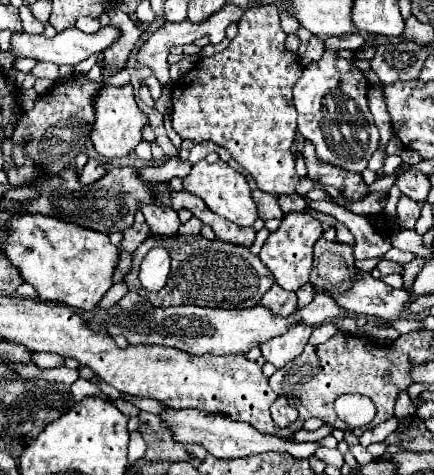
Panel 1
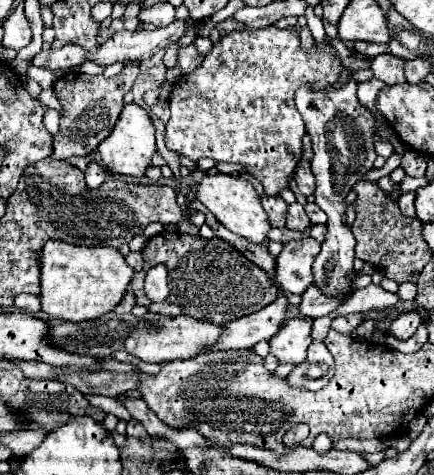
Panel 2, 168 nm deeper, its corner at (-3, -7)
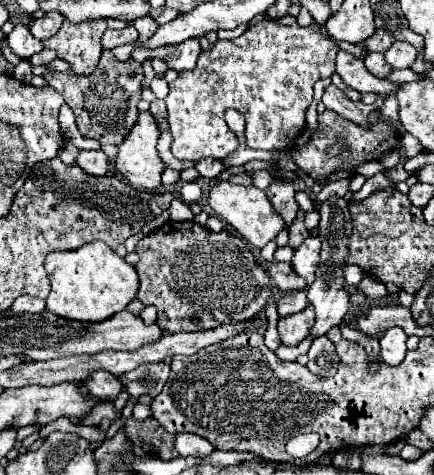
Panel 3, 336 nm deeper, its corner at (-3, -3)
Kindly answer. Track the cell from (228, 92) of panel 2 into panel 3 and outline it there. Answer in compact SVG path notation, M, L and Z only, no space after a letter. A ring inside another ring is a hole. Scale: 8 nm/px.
M264 19L252 27L248 27L236 39L218 39L212 49L202 51L196 69L180 71L180 75L170 83L170 93L166 95L168 107L168 127L174 137L172 153L176 159L198 161L202 157L224 159L228 153L238 149L238 137L224 121L226 109L238 109L246 117L246 145L250 149L266 149L266 151L290 151L296 143L296 137L302 133L306 125L306 109L312 103L312 87L318 79L332 77L336 69L336 53L338 47L332 39L320 33L316 23L308 27L282 25L272 19Z

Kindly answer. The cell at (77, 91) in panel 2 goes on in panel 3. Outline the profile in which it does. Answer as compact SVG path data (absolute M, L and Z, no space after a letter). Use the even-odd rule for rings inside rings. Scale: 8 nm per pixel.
M104 51L98 69L92 75L76 75L76 73L52 73L44 75L48 85L56 89L64 101L74 109L78 131L88 137L96 139L102 145L118 145L126 131L134 125L134 119L138 117L138 101L140 101L140 83L142 83L142 65L134 59L122 63L114 59L108 51Z

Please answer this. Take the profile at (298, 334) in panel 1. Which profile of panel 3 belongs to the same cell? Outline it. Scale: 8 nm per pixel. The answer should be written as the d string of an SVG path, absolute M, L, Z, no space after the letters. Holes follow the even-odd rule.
M306 307L306 311L280 317L278 319L278 333L282 339L282 345L298 345L304 337L308 337L310 329L314 325L314 307Z

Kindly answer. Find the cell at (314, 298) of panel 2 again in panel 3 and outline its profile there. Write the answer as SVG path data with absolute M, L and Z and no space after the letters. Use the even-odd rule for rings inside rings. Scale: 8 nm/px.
M300 289L300 291L294 291L294 293L290 293L278 301L278 313L282 317L286 317L292 313L304 311L308 305L310 305L310 301L306 299L306 289Z

